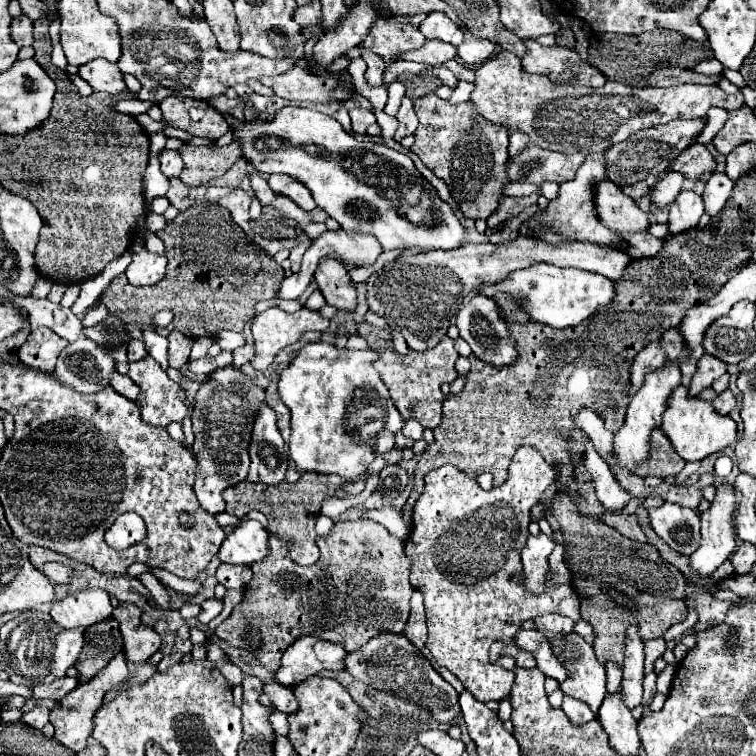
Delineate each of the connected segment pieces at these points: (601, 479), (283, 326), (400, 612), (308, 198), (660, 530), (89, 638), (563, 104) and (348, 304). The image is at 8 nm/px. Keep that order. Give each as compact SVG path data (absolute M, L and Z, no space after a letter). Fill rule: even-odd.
M579 429L573 430L572 438L575 441L580 441L585 444L585 466L587 466L589 474L591 474L593 480L595 480L597 498L599 498L601 506L603 506L607 512L611 512L611 514L619 514L619 512L627 506L627 502L631 500L631 494L629 494L627 490L623 490L623 488L615 482L609 466L607 466L607 464L601 460L601 456L595 452L591 440L589 440L583 431Z
M269 308L269 310L261 312L261 314L257 314L255 320L253 320L253 324L251 324L251 332L253 332L253 338L255 338L255 350L257 350L257 354L255 354L255 358L251 360L251 364L253 364L257 370L267 370L267 368L273 364L275 356L277 356L285 346L297 342L303 332L307 332L307 330L325 332L325 330L329 328L329 324L331 324L331 322L325 320L325 318L321 318L319 312L307 310L307 308L301 308L301 310L293 312L293 314L289 314L289 312L281 310L281 308Z
M339 520L325 538L319 538L319 550L321 558L317 564L303 568L289 560L285 540L269 536L269 556L265 562L251 566L253 578L245 586L243 600L233 608L231 616L215 628L215 634L235 648L241 644L247 646L245 624L249 624L261 636L261 664L269 672L275 672L281 666L285 648L301 634L341 642L347 652L355 652L365 642L369 642L369 638L375 638L381 632L403 632L409 618L409 600L413 594L413 586L409 584L411 562L405 554L405 540L391 536L385 526L373 520Z
M273 174L273 176L269 176L269 186L273 188L275 194L287 196L289 200L293 200L297 206L301 206L307 212L317 206L315 200L313 200L313 196L311 196L311 192L305 190L305 186L301 182L297 182L295 178L291 178L291 176Z
M665 502L659 508L649 510L651 528L663 538L675 552L693 554L699 546L699 516L691 508Z
M113 618L93 624L85 630L85 644L81 658L77 658L75 668L79 672L79 684L89 682L99 670L103 670L111 658L123 650L123 640L119 634L119 624Z
M501 50L497 56L489 58L485 64L481 64L477 70L475 70L475 90L471 92L471 102L475 104L477 112L489 120L489 122L495 122L495 124L503 124L509 132L525 132L529 136L529 144L535 144L535 146L541 146L543 150L555 150L555 152L565 152L565 154L571 154L571 152L583 152L583 154L601 154L603 150L607 150L611 144L617 144L617 142L623 142L627 140L633 132L637 130L643 130L643 128L651 128L655 124L667 124L671 122L673 118L703 118L707 114L707 110L711 107L721 107L728 111L737 110L744 104L744 97L739 91L735 94L726 94L719 88L719 86L703 86L703 84L681 84L681 86L669 86L669 88L631 88L629 84L623 84L623 82L617 82L617 80L607 80L605 86L601 88L587 88L587 86L575 86L575 84L553 84L551 78L545 78L543 74L529 74L529 72L523 72L521 70L521 62L515 54L509 54L507 50Z
M321 258L313 278L329 306L335 306L337 310L343 310L347 314L355 312L357 290L349 278L347 268L339 260Z

